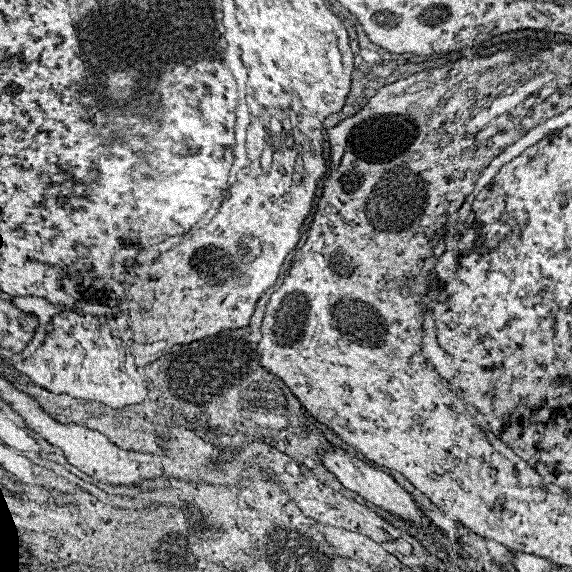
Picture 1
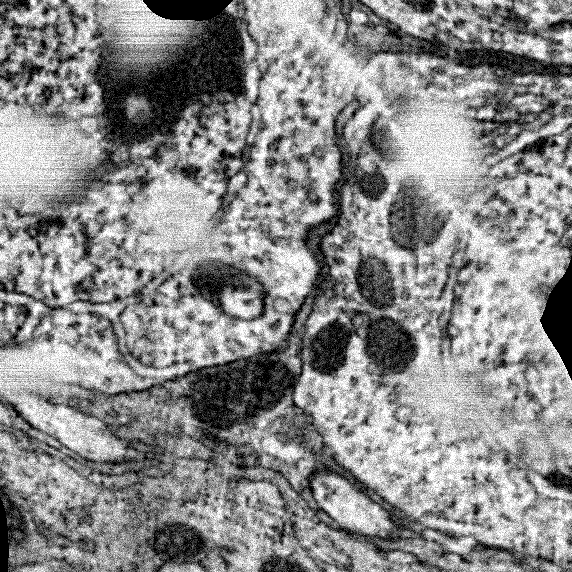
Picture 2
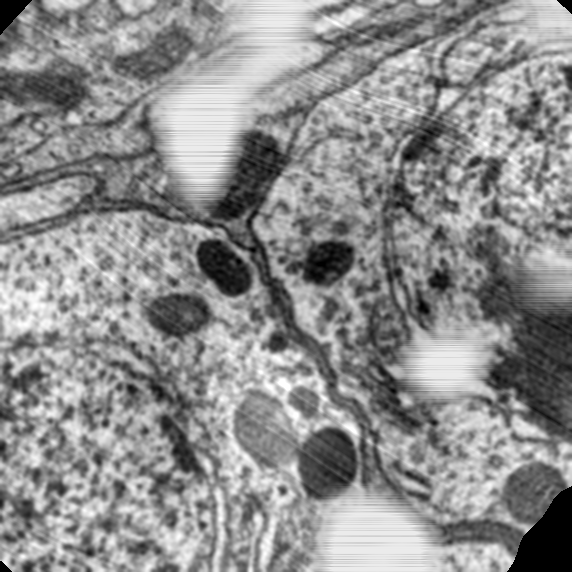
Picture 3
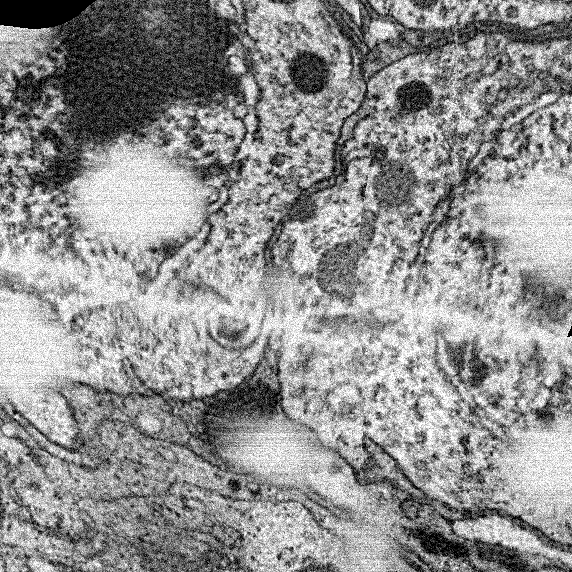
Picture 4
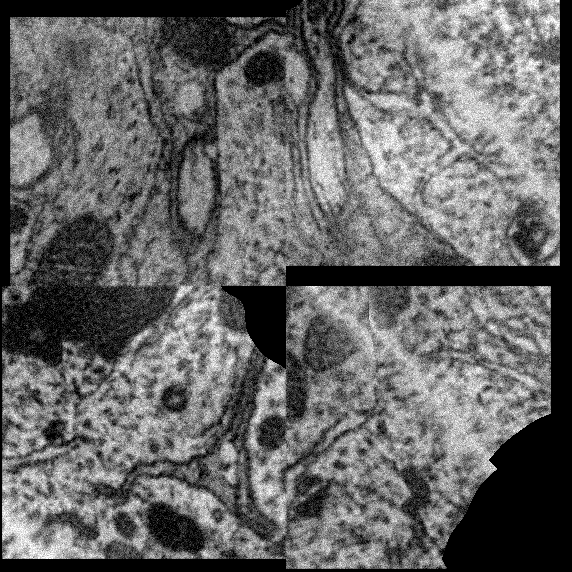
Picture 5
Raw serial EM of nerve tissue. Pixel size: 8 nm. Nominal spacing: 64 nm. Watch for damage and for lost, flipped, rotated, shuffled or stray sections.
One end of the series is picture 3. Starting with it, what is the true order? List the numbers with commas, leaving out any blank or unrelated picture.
3, 1, 2, 5, 4

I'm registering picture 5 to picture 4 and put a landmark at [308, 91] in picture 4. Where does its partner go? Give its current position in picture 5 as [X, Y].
[164, 407]

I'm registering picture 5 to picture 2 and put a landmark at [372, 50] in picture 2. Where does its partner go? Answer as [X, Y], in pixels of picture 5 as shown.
[206, 487]

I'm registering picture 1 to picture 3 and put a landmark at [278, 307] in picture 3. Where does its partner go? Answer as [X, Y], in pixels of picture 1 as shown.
[299, 256]

